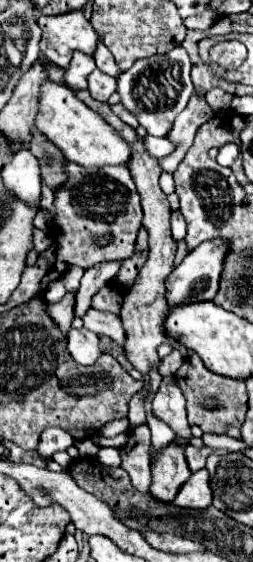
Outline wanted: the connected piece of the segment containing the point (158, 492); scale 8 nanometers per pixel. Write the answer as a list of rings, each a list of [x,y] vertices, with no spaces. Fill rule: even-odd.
[[[171,441],[167,447],[159,449],[153,455],[153,461],[151,461],[153,481],[151,481],[149,493],[155,499],[173,501],[179,487],[189,479],[191,471],[187,469],[187,461],[183,453],[185,453],[185,447],[179,445],[177,441]]]

